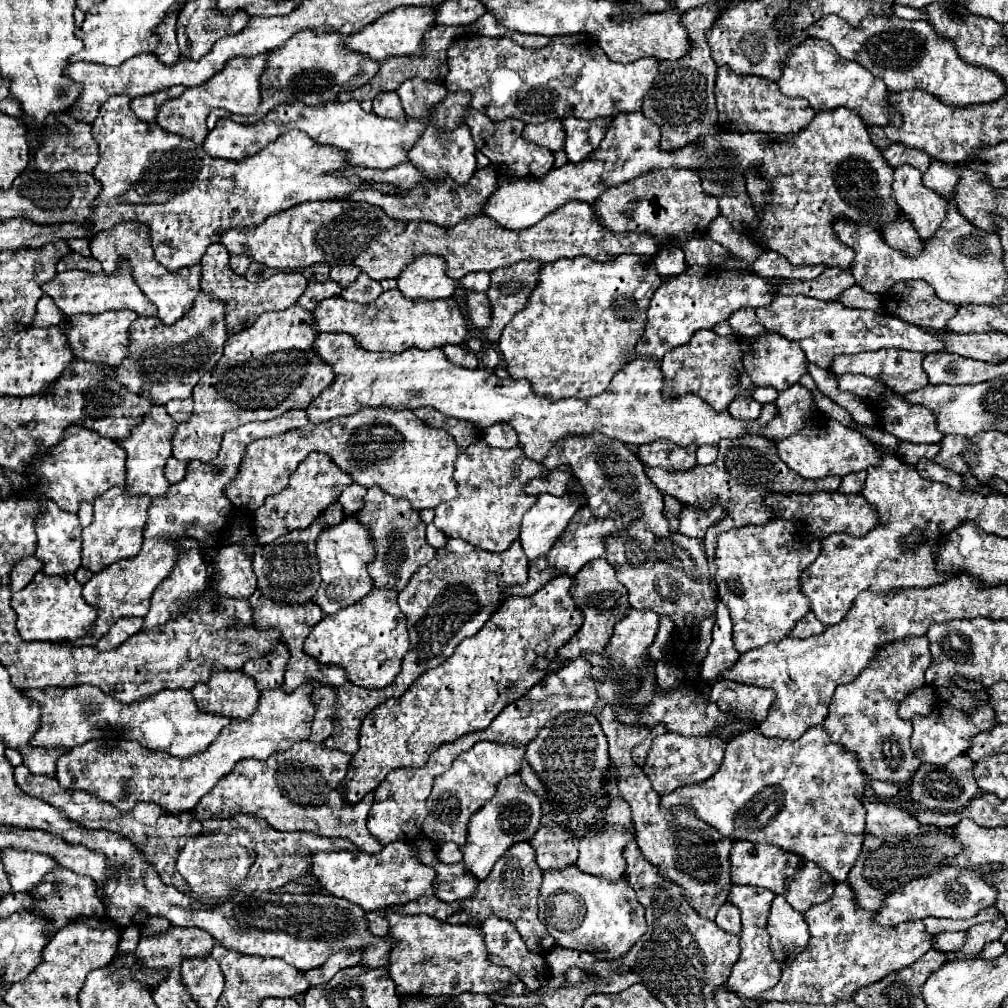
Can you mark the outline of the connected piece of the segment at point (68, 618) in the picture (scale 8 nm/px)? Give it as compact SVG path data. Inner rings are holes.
M37 572L21 592L13 594L11 604L17 612L17 630L27 642L75 642L91 630L97 618L97 608L83 600L81 584L75 580L75 576L43 576L43 572Z

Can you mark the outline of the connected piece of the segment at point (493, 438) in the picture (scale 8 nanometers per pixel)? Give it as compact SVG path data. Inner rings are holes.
M493 424L487 432L485 432L485 436L483 436L483 440L489 444L489 446L493 446L493 448L513 448L513 446L517 446L517 436L515 436L515 432L507 426L507 424Z

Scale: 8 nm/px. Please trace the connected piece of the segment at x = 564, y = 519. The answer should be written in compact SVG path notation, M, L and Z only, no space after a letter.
M573 490L567 492L569 494L565 496L539 494L539 500L523 516L519 540L529 560L547 554L555 540L571 522L573 514L581 508L579 494Z

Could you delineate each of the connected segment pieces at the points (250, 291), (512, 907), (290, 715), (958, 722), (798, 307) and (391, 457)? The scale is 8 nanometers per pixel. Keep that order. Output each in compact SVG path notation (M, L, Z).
M211 244L207 252L201 258L201 290L215 294L219 298L225 298L227 302L227 332L229 336L249 328L259 314L269 312L269 310L287 310L289 306L297 304L297 298L303 294L307 288L307 278L301 272L277 272L271 278L251 284L243 276L237 276L235 272L229 270L229 252L223 248L223 244Z
M517 842L495 862L489 876L477 884L477 890L469 898L463 898L463 900L451 902L451 904L443 904L443 900L439 900L435 896L421 896L415 902L409 902L405 906L391 908L391 910L399 910L399 912L407 912L407 914L427 914L427 916L435 916L435 918L439 918L443 922L451 922L451 924L469 924L471 920L483 922L487 916L495 914L495 916L505 918L515 924L515 928L519 930L521 938L527 942L527 948L531 952L547 954L553 948L555 940L549 936L547 928L537 918L537 898L539 898L539 888L541 888L541 874L543 872L539 870L539 866L535 862L535 850L531 848L531 844Z
M301 684L293 692L265 690L259 696L257 710L243 722L231 722L221 730L217 740L201 754L191 758L175 758L167 752L143 748L133 740L89 740L83 746L67 750L57 760L55 778L63 788L85 790L101 802L115 806L119 812L129 812L137 802L155 802L167 812L187 812L211 792L221 776L245 758L267 760L273 752L285 752L293 744L307 740L311 734L311 716L315 706L311 702L311 690L317 684Z
M989 704L975 708L971 714L955 710L955 706L943 706L943 708L937 708L935 712L931 712L929 716L915 716L911 722L913 722L911 748L921 762L931 762L931 764L947 764L955 756L965 754L971 746L973 736L997 726L995 712Z
M777 296L771 306L757 308L757 316L769 332L777 332L787 340L797 342L807 354L807 360L825 370L839 354L875 352L881 348L913 350L921 354L945 350L945 340L939 334L899 320L887 312L879 314L871 310L855 310L841 302L823 302L809 296Z
M363 408L351 416L339 418L339 420L329 420L327 424L305 424L303 428L273 436L273 438L261 438L245 448L245 456L239 464L237 476L227 484L225 494L231 500L235 508L243 508L249 512L255 512L263 500L271 494L279 494L287 486L287 478L295 472L295 468L307 458L311 452L321 452L327 454L343 472L347 472L353 482L371 488L379 486L387 494L395 498L405 498L411 502L415 510L425 510L425 508L435 508L437 504L451 500L457 496L457 484L453 480L453 466L457 458L457 446L453 436L447 436L445 430L441 428L431 428L423 424L423 420L415 418L411 410L401 410L395 412L391 408Z

